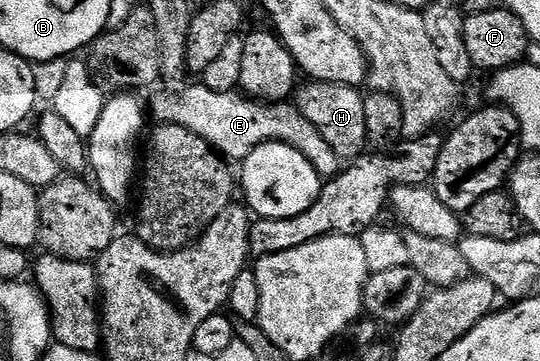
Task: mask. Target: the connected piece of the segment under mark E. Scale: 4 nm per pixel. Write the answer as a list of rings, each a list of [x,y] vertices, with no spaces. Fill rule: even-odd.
[[[191,83],[182,91],[159,91],[151,105],[149,101],[149,113],[156,117],[156,122],[180,125],[193,131],[193,135],[201,135],[201,139],[212,145],[216,153],[235,163],[243,162],[253,150],[265,143],[280,141],[301,151],[301,155],[313,163],[320,178],[330,179],[341,172],[341,158],[337,151],[325,143],[325,135],[305,119],[295,103],[256,101],[239,91],[213,91],[208,85]]]

